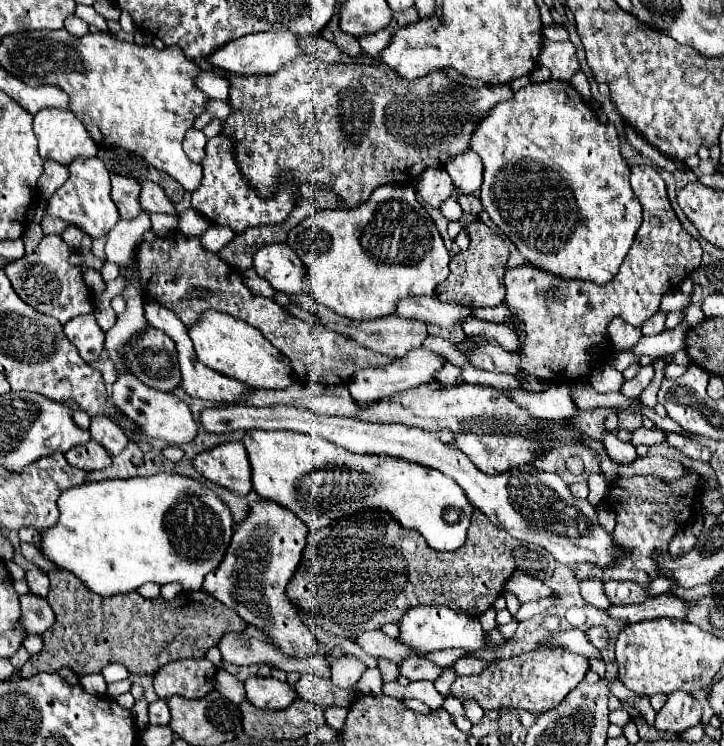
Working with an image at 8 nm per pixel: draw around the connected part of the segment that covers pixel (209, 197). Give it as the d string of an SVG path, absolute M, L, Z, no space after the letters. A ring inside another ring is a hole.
M218 135L214 139L208 139L206 143L206 155L202 159L202 183L200 187L192 193L192 207L206 215L212 223L220 223L230 227L236 233L242 233L248 227L258 227L258 225L274 225L274 223L284 223L292 209L296 207L296 197L300 189L300 181L294 179L292 173L282 173L278 177L278 189L274 191L272 197L260 197L258 191L248 183L248 179L242 175L234 149L238 141L232 135Z

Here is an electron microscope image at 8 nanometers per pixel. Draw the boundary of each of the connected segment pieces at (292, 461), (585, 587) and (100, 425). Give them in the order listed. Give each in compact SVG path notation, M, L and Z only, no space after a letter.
M250 429L242 443L248 449L256 493L294 511L310 531L318 531L338 517L372 507L388 511L402 527L422 533L426 543L436 551L456 551L466 541L474 507L460 485L438 469L404 459L356 455L322 437L292 431Z
M582 581L580 583L580 595L588 605L592 605L596 609L608 609L610 607L610 601L606 599L606 595L602 591L600 581Z
M96 415L92 419L90 435L94 441L106 447L110 455L118 455L128 445L128 437L124 435L124 431L114 421L110 421L110 417L106 415Z

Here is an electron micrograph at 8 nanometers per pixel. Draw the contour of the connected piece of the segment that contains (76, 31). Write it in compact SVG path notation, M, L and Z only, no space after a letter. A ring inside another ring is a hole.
M72 15L72 17L68 17L68 19L66 19L64 29L66 29L70 35L74 35L74 37L82 37L82 35L86 35L86 33L88 33L88 23L86 23L84 19L80 19L80 17Z

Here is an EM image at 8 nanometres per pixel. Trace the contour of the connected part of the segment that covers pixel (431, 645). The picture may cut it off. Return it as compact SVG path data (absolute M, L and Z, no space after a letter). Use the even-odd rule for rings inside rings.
M412 607L404 619L400 619L400 641L414 647L420 653L430 653L438 649L464 649L476 653L486 647L486 637L480 621L476 617L450 611L446 607Z

